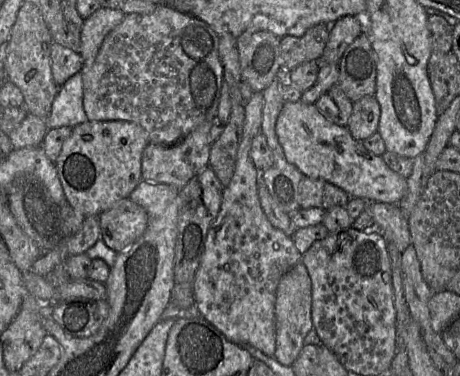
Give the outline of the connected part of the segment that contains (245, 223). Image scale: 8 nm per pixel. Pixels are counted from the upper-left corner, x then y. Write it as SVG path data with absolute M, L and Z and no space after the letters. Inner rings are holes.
M254 92L244 106L245 119L239 143L236 165L230 183L224 187L219 213L211 223L204 252L192 282L195 305L200 315L220 330L226 339L235 344L248 344L274 358L276 349L275 301L276 290L282 276L299 263L302 254L295 247L293 236L275 228L262 210L258 195L259 173L250 158L253 138L260 133L264 96Z

